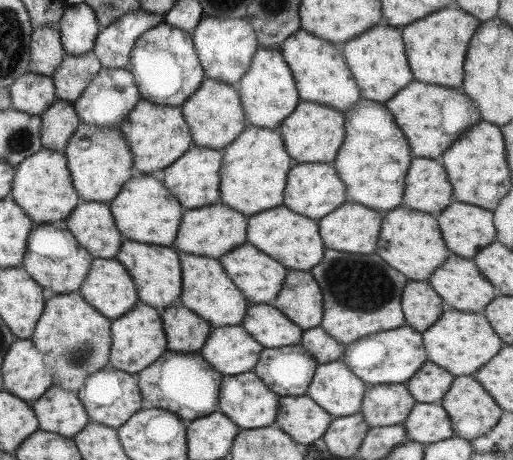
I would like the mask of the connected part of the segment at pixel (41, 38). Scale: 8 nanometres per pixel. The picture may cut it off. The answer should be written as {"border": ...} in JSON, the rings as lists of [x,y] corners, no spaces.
{"border":[[[56,25],[33,28],[29,44],[28,72],[51,77],[65,54]]]}

